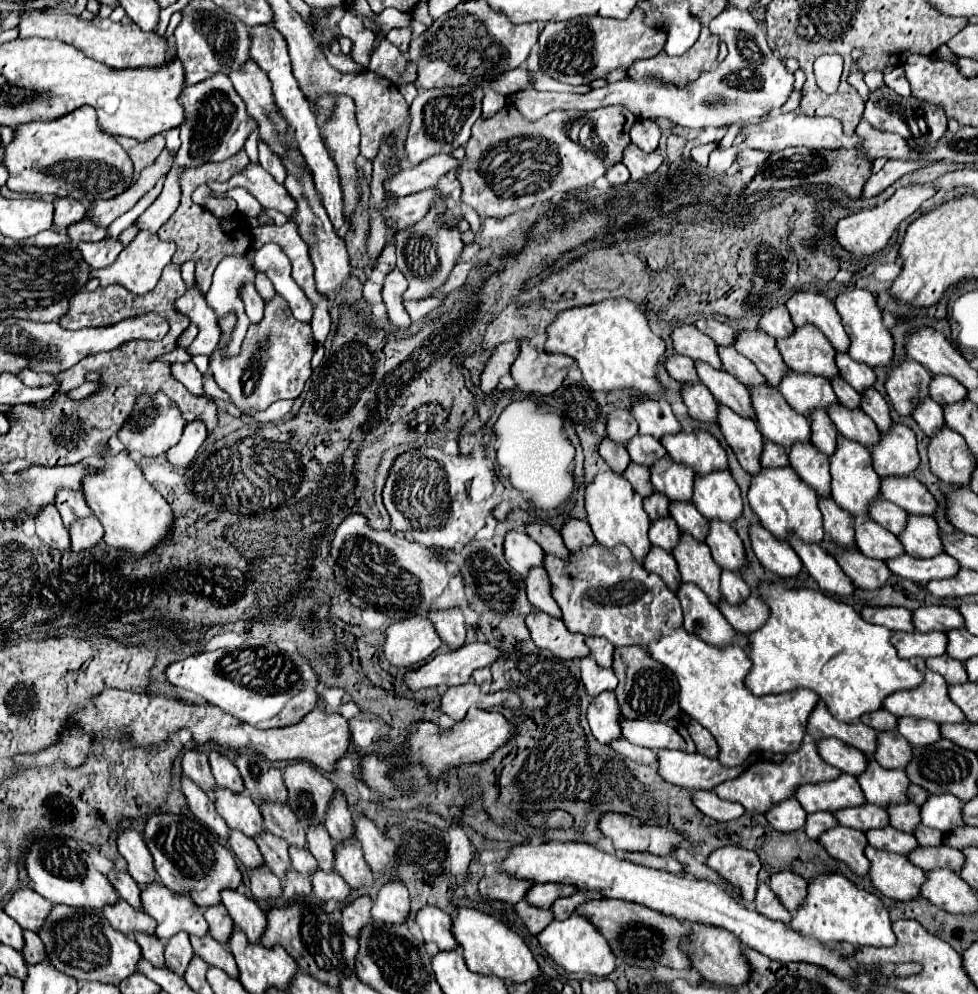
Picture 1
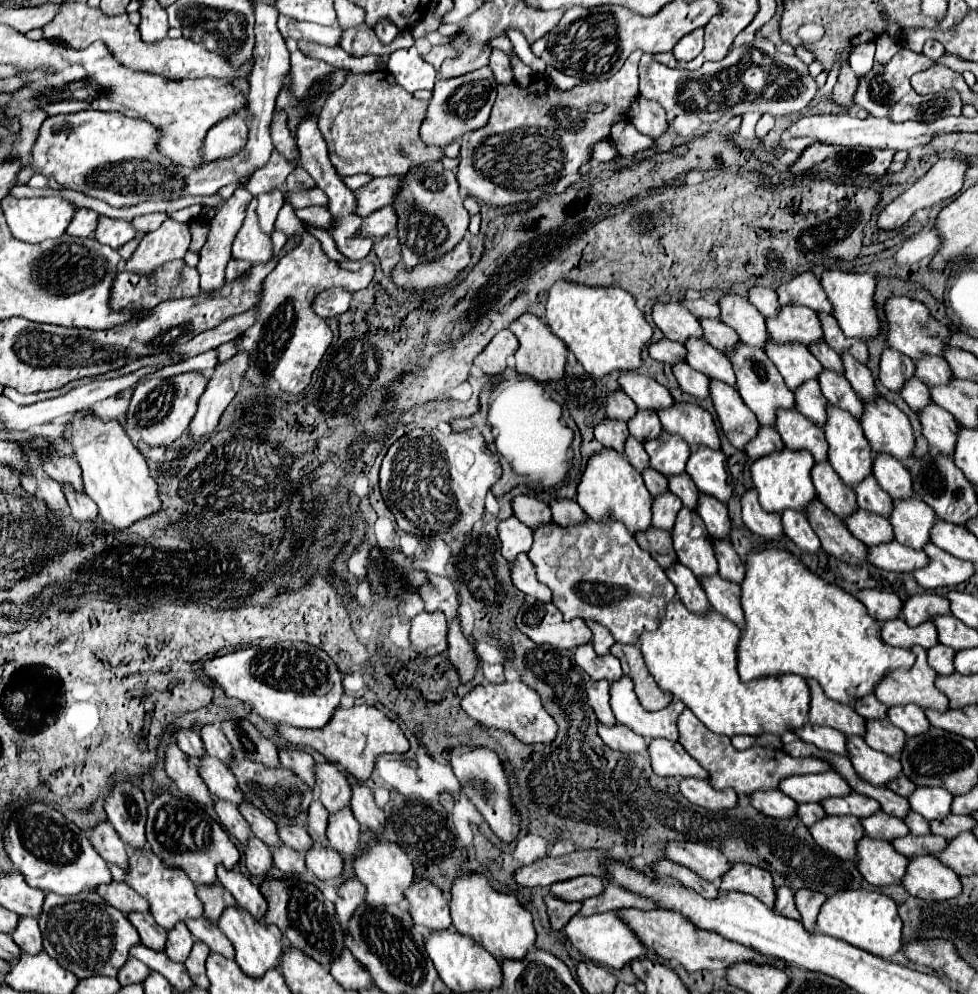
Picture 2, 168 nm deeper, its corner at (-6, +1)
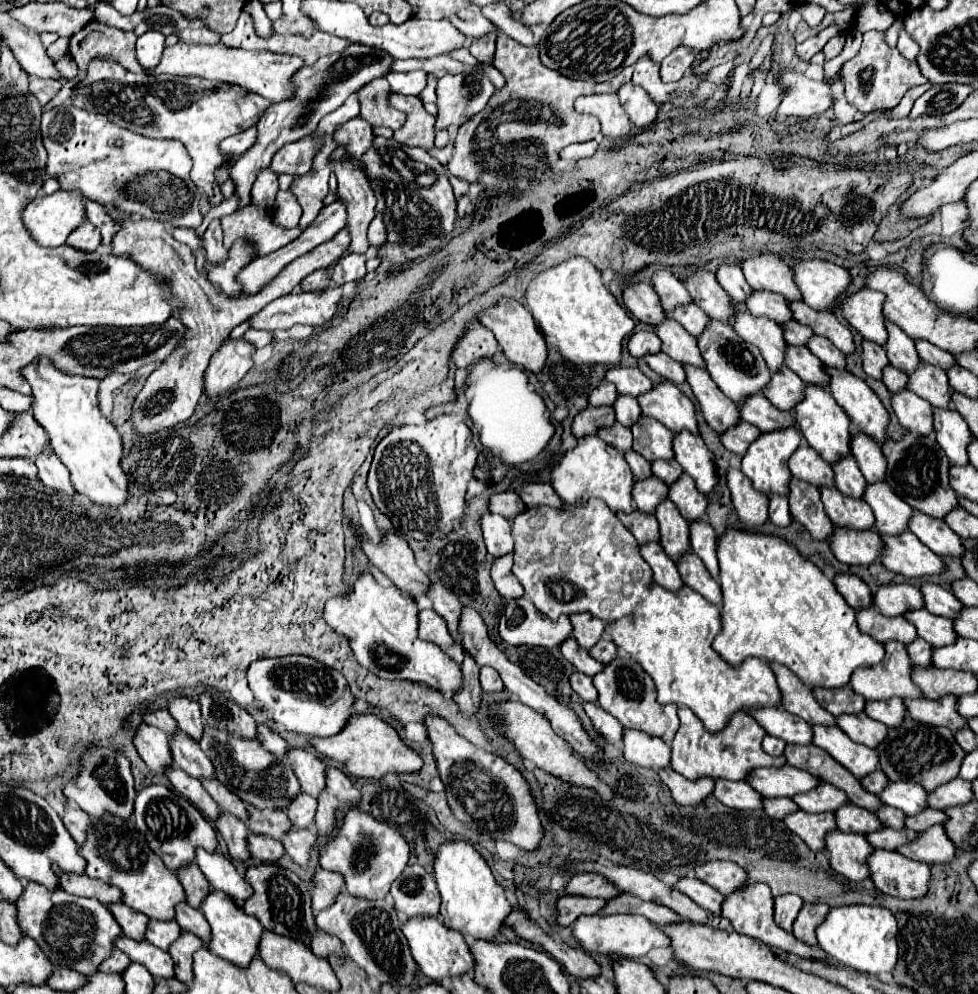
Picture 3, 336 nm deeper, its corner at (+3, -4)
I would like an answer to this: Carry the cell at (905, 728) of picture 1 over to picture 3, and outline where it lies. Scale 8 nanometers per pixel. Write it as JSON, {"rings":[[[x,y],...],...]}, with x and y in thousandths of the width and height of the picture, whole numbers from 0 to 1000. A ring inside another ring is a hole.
{"rings":[[[911,702],[903,706],[887,706],[884,718],[897,726],[903,726],[907,732],[911,732],[911,730],[921,730],[921,726],[927,720],[927,714],[921,702]]]}

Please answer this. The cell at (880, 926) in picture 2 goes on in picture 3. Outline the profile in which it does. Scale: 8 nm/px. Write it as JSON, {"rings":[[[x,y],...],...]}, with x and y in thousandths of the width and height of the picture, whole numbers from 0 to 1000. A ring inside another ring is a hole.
{"rings":[[[854,911],[835,932],[833,940],[837,952],[844,956],[844,960],[848,960],[848,964],[876,978],[889,982],[909,980],[917,968],[917,926],[903,911]]]}

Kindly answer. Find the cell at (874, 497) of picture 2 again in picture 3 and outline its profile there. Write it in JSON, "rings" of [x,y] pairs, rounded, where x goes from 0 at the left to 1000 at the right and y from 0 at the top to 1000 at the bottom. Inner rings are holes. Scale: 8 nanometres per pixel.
{"rings":[[[862,461],[858,467],[852,469],[852,473],[854,473],[854,489],[860,497],[868,501],[882,501],[887,485],[874,461]]]}

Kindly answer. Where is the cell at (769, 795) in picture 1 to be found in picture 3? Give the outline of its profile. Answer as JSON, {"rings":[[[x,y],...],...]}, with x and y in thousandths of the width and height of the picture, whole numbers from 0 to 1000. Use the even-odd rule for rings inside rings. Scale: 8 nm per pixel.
{"rings":[[[694,710],[694,734],[686,746],[686,773],[694,779],[698,779],[704,785],[713,785],[713,783],[729,783],[729,785],[764,785],[768,775],[774,773],[799,773],[803,771],[803,763],[790,763],[786,759],[782,759],[778,744],[784,738],[776,726],[766,720],[764,716],[760,718],[749,718],[749,722],[745,724],[745,728],[737,734],[737,736],[721,736],[717,724],[700,710]]]}

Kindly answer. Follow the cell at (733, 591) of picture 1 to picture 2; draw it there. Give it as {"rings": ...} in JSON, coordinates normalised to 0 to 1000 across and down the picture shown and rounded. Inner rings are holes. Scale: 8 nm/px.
{"rings":[[[730,542],[730,556],[734,562],[734,576],[751,587],[757,587],[761,580],[761,566],[753,558],[748,546],[744,542]]]}

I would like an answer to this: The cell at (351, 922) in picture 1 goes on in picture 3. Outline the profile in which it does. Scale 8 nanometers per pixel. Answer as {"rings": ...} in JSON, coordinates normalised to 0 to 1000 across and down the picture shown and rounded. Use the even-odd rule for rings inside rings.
{"rings":[[[324,875],[322,877],[322,897],[320,897],[320,918],[328,918],[334,915],[340,909],[340,903],[345,903],[345,899],[349,899],[353,883],[349,883],[349,879],[345,877],[336,877],[336,875]]]}

